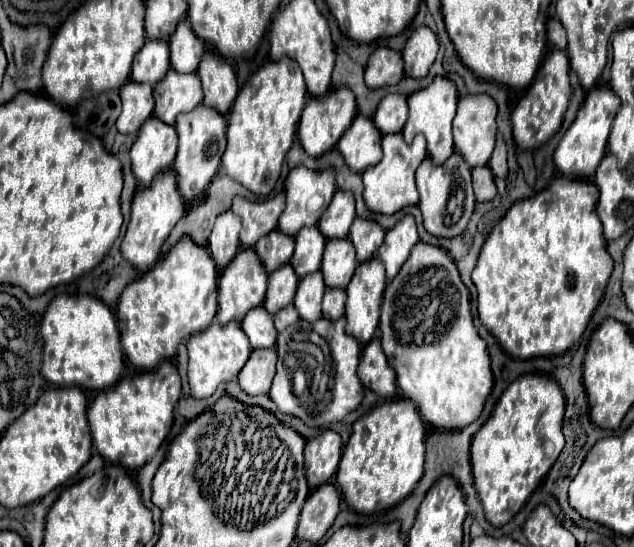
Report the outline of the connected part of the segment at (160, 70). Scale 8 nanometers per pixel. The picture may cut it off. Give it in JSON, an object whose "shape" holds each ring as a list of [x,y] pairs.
{"shape":[[[146,41],[140,55],[132,63],[132,81],[156,85],[170,69],[168,41]]]}

